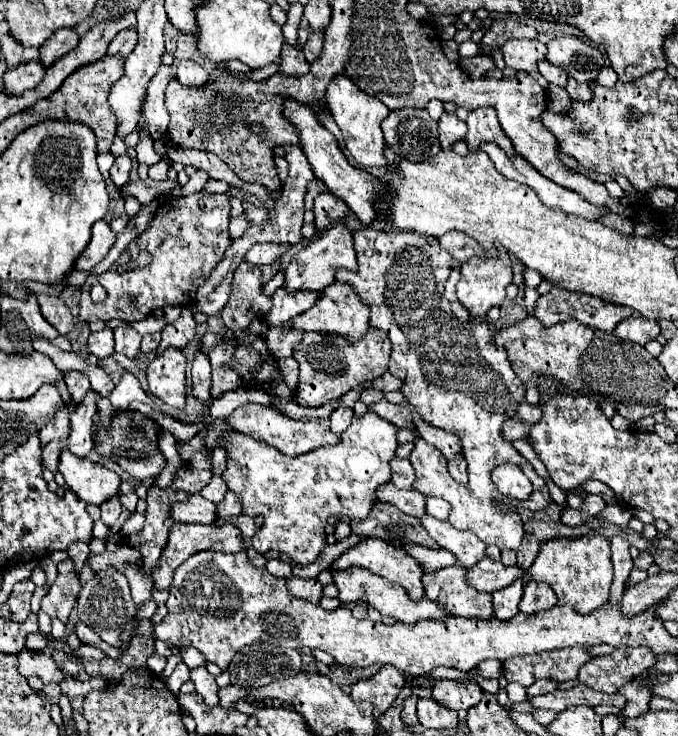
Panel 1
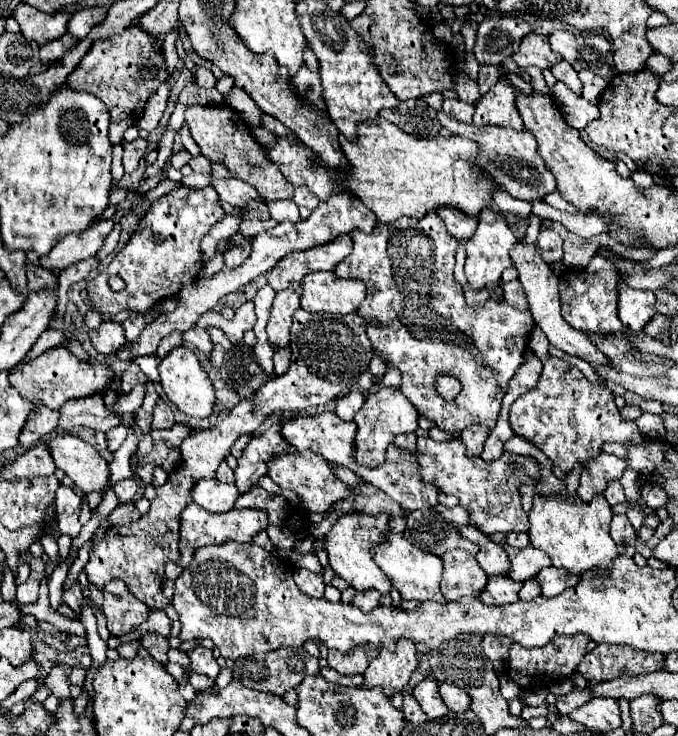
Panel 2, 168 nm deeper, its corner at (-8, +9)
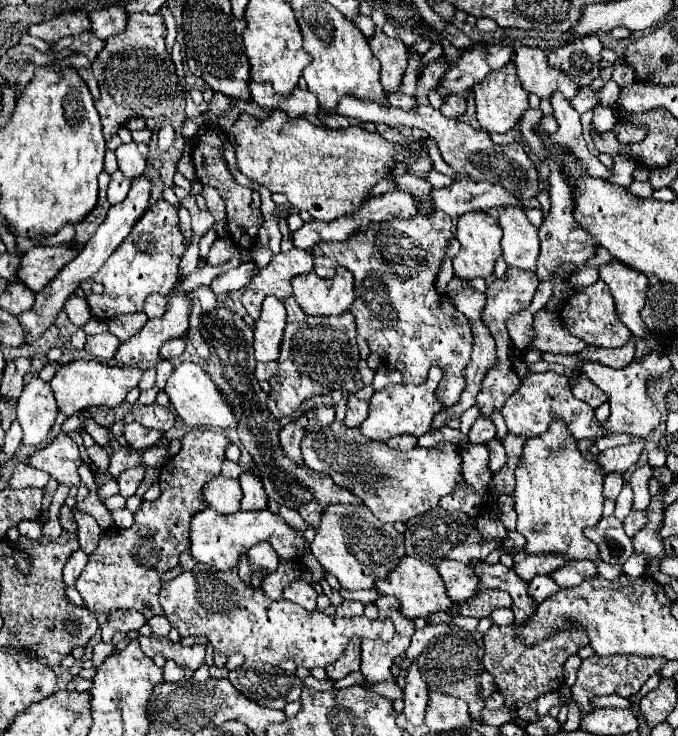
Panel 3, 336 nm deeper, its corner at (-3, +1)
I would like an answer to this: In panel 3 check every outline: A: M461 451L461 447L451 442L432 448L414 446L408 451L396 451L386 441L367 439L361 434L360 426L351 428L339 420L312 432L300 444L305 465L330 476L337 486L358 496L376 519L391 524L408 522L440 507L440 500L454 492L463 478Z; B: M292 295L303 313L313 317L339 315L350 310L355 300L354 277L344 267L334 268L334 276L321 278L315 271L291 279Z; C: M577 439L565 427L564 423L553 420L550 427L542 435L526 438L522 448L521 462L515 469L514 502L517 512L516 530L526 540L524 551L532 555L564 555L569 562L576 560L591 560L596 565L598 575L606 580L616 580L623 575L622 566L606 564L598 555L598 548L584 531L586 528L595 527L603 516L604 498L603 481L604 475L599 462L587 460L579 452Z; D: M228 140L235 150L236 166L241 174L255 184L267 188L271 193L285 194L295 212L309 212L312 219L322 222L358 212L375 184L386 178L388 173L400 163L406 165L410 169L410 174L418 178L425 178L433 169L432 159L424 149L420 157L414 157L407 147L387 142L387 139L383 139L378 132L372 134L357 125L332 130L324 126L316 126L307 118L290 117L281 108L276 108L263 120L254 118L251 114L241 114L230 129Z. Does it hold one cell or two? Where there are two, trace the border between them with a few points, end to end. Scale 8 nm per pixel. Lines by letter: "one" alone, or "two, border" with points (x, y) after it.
A: one
B: one
C: one
D: one

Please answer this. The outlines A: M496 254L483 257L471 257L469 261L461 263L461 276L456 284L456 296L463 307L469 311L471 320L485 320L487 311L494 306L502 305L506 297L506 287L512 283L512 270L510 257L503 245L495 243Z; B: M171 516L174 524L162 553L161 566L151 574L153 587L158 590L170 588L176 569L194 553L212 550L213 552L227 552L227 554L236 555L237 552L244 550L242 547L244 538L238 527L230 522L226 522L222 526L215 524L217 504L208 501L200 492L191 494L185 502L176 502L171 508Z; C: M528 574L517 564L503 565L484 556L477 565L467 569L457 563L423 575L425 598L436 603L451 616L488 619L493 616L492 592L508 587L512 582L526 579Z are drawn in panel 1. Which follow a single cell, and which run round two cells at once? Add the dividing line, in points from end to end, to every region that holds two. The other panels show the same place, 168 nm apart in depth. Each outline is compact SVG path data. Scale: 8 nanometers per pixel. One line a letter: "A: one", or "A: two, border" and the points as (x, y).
A: one
B: two, border (174, 523), (194, 523), (214, 524)
C: two, border (467, 570), (466, 581), (476, 589), (490, 594)

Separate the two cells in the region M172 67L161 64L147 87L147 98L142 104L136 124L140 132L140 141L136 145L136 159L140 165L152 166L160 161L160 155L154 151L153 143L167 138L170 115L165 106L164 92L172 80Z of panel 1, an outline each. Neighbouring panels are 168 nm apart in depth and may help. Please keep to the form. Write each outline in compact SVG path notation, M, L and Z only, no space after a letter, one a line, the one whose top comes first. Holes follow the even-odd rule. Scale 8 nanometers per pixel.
M161 64L160 70L148 84L147 98L142 104L144 115L148 120L148 130L153 141L167 138L170 115L165 106L164 92L173 78L172 71L171 66Z
M143 109L140 110L135 130L140 132L140 141L138 141L138 145L135 148L138 163L140 165L154 165L154 163L160 161L161 157L154 151L153 143L155 141L151 139L148 120L146 120Z

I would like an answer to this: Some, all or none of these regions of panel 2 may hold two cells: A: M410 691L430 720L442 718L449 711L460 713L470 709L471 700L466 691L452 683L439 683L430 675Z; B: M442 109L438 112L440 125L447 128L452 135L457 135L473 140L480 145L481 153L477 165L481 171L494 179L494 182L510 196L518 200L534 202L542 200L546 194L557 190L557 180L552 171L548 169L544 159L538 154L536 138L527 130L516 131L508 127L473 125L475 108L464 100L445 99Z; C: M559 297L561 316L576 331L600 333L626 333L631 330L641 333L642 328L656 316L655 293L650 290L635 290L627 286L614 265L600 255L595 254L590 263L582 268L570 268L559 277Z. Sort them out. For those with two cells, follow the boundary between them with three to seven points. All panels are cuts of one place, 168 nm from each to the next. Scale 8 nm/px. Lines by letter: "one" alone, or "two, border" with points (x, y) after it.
A: two, border (439, 683), (439, 695), (449, 710)
B: two, border (441, 111), (463, 123), (472, 123)
C: two, border (620, 278), (617, 281), (617, 313), (619, 320), (628, 329)

